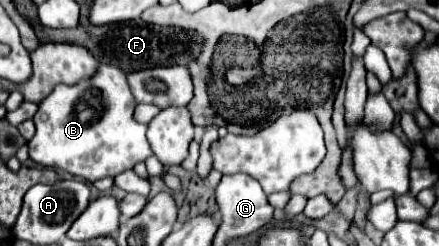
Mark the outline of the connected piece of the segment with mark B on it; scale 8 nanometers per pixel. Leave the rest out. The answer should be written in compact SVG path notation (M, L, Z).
M100 65L94 77L78 85L56 85L34 115L36 135L28 143L30 159L42 167L68 171L90 183L102 177L116 177L152 155L146 141L146 125L134 119L134 109L136 101L126 73L112 65Z

